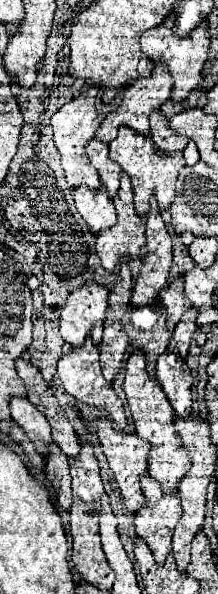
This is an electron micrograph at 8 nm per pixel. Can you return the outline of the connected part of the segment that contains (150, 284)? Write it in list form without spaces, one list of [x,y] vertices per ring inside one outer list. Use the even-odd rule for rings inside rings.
[[[153,200],[149,214],[145,216],[145,236],[147,236],[147,256],[143,258],[141,272],[135,280],[131,304],[133,308],[141,304],[159,304],[159,294],[167,284],[169,268],[173,262],[171,236],[165,230],[157,202]]]

